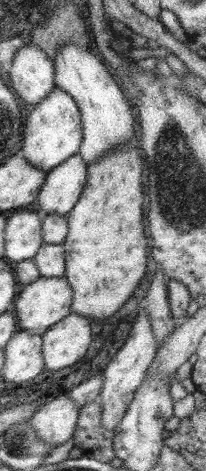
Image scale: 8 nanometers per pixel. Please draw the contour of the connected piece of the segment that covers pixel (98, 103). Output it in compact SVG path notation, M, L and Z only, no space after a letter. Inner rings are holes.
M65 43L56 48L52 58L54 86L67 92L75 101L80 112L82 141L78 153L87 165L114 148L135 142L133 134L134 114L111 74L101 64L101 57L93 55L90 49Z

